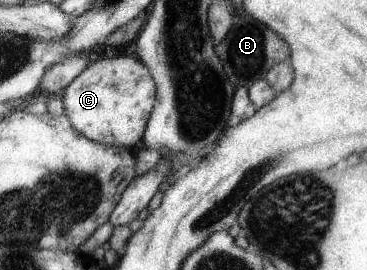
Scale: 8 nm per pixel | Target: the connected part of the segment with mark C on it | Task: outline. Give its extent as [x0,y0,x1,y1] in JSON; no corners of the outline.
[62,56,155,150]

